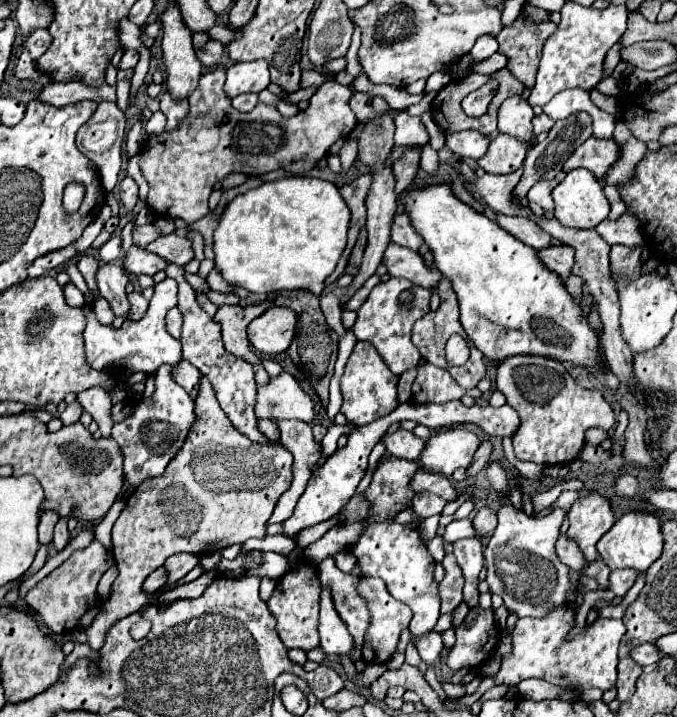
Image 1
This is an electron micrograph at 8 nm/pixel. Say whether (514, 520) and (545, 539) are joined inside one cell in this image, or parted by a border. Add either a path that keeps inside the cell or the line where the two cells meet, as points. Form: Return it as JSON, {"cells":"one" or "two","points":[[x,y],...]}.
{"cells":"one","points":[[521,527]]}

